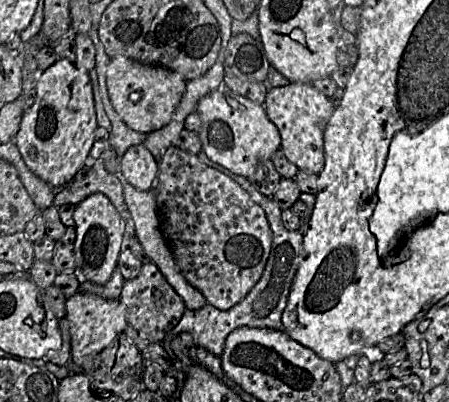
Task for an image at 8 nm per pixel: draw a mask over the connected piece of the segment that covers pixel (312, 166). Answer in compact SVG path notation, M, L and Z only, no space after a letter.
M289 83L269 88L263 104L281 135L281 149L300 170L320 174L325 165L325 131L335 110L331 100L311 83Z

